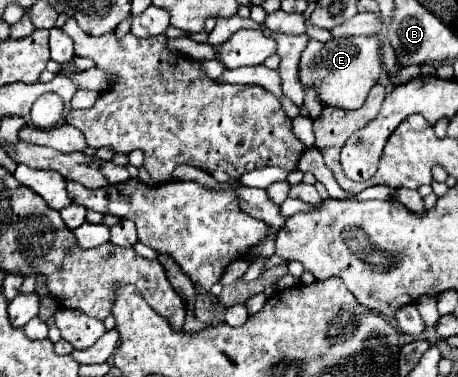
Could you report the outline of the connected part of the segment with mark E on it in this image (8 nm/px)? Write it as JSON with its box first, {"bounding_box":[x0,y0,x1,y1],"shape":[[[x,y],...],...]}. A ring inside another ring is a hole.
{"bounding_box":[299,36,381,110],"shape":[[[347,36],[319,42],[309,38],[299,60],[299,82],[303,88],[315,88],[323,106],[357,110],[365,104],[371,86],[381,72],[381,42],[375,36]]]}

